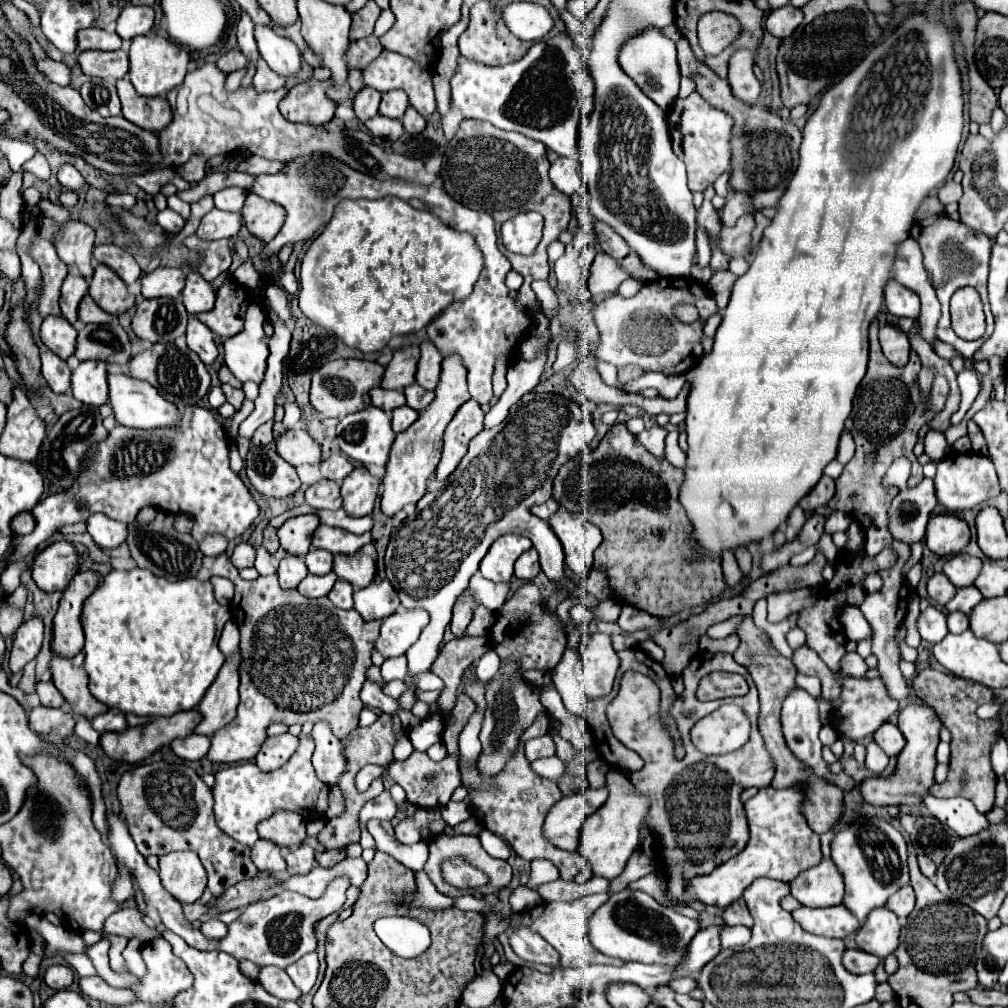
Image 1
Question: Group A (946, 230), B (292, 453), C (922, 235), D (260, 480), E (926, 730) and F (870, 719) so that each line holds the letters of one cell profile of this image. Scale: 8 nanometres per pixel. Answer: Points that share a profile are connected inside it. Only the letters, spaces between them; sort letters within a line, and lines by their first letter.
A C
B
D
E
F

